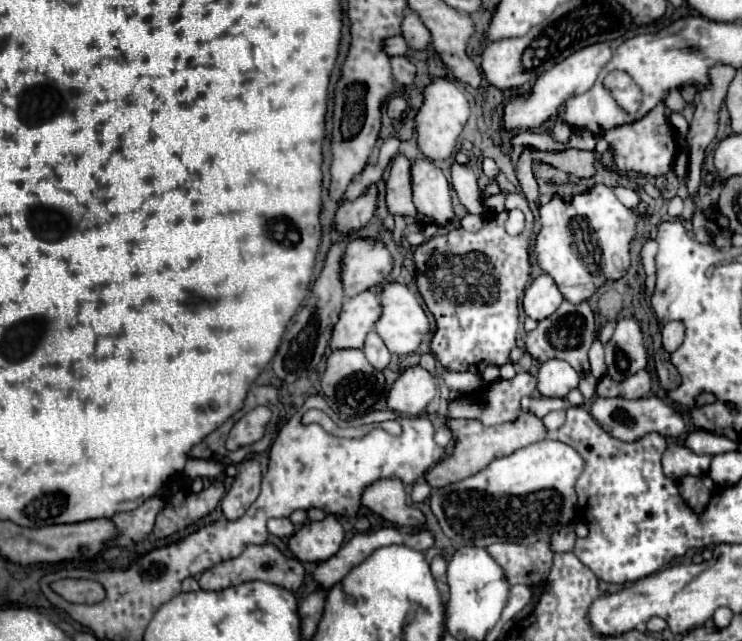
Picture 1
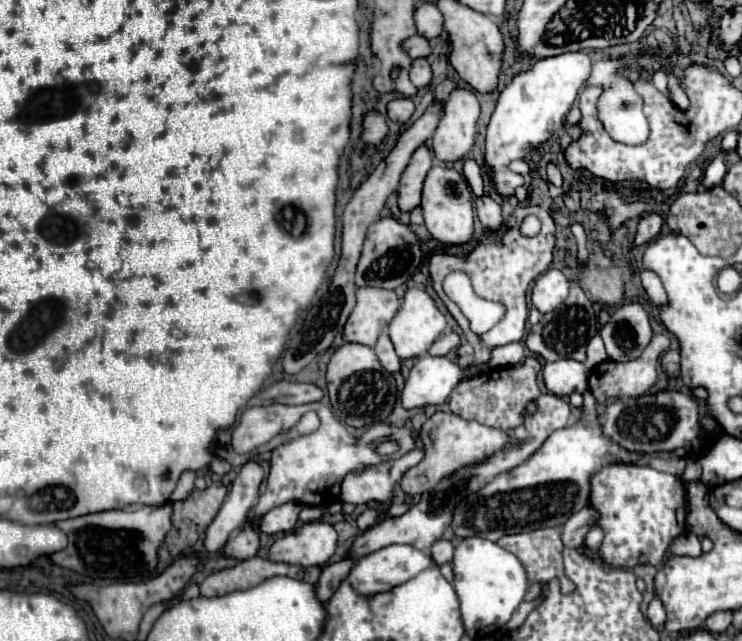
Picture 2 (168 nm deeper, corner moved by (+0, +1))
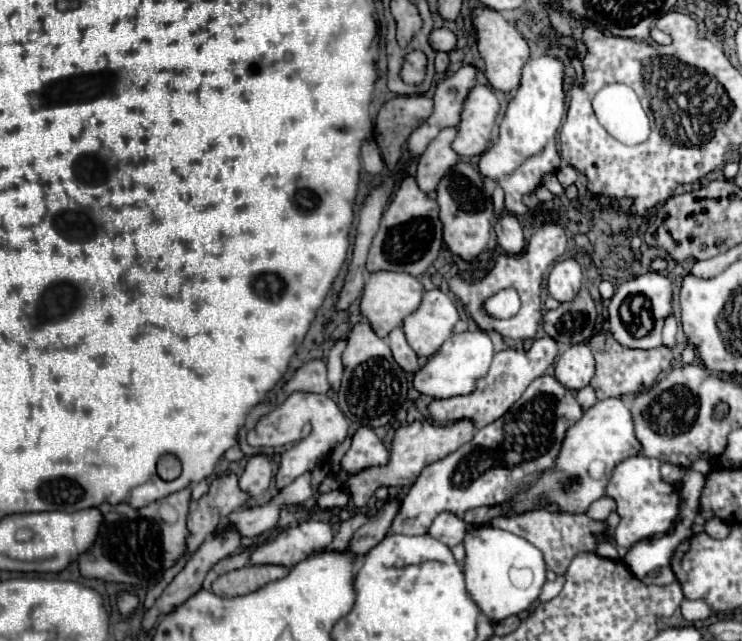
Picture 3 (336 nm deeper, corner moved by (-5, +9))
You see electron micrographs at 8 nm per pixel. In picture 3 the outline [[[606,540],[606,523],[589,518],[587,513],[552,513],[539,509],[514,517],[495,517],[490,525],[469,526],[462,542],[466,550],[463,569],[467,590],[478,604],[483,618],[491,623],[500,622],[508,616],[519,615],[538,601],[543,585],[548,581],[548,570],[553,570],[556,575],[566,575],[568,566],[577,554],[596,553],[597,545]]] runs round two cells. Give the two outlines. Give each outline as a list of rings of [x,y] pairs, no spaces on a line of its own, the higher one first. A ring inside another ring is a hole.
[[[539,509],[514,517],[495,517],[490,525],[517,534],[531,542],[533,546],[541,550],[547,569],[553,570],[556,575],[566,575],[568,566],[577,554],[596,553],[597,545],[601,541],[608,540],[606,523],[589,518],[587,513],[572,514],[565,511],[552,513]]]
[[[472,525],[462,543],[466,550],[463,566],[466,587],[483,618],[497,623],[508,616],[519,615],[538,601],[548,581],[548,569],[541,550],[531,542],[492,525]]]

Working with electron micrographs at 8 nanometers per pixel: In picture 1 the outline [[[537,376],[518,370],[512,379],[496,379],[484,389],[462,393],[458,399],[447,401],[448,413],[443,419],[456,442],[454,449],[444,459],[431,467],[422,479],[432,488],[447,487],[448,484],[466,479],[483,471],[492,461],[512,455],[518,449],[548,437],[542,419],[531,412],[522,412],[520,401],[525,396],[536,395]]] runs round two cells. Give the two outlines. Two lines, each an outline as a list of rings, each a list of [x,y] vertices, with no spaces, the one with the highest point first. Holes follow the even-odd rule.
[[[518,370],[512,379],[496,379],[492,385],[484,389],[476,389],[469,393],[462,393],[458,399],[447,401],[448,413],[445,417],[451,419],[475,419],[484,426],[498,425],[507,422],[516,422],[521,413],[520,401],[525,396],[536,395],[537,376],[531,372]]]
[[[522,412],[517,417],[516,422],[507,422],[498,425],[484,426],[475,419],[451,419],[444,417],[444,424],[452,432],[456,442],[454,449],[446,453],[444,459],[437,465],[431,467],[422,479],[426,480],[432,488],[447,487],[448,484],[456,483],[461,479],[466,479],[479,471],[483,471],[492,461],[500,457],[512,455],[518,449],[527,447],[532,443],[542,441],[548,437],[548,432],[542,419],[531,412]]]

